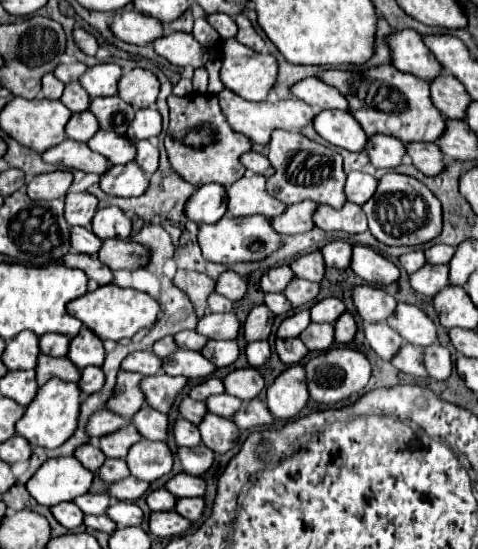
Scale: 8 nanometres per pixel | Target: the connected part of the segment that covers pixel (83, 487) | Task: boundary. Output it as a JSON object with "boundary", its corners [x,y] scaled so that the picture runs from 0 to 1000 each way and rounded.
{"boundary":[[[128,832],[94,840],[69,872],[56,876],[56,894],[82,920],[111,923],[186,898],[190,876],[195,862],[157,832]]]}

